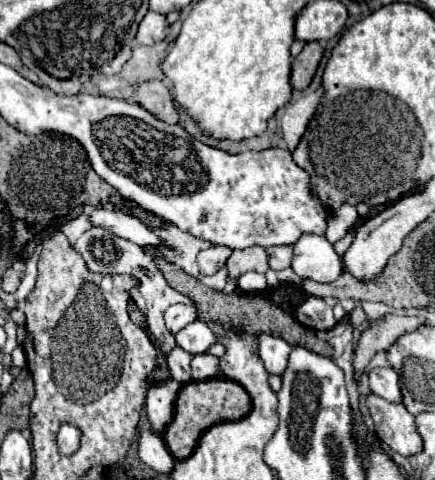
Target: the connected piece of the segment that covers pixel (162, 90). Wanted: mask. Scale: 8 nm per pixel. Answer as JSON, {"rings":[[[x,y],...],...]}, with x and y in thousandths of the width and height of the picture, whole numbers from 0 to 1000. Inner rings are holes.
{"rings":[[[372,169],[326,173],[308,206],[326,223],[336,223],[345,235],[354,235],[363,248],[372,248],[382,256],[414,256],[409,223],[391,198],[391,185]]]}

